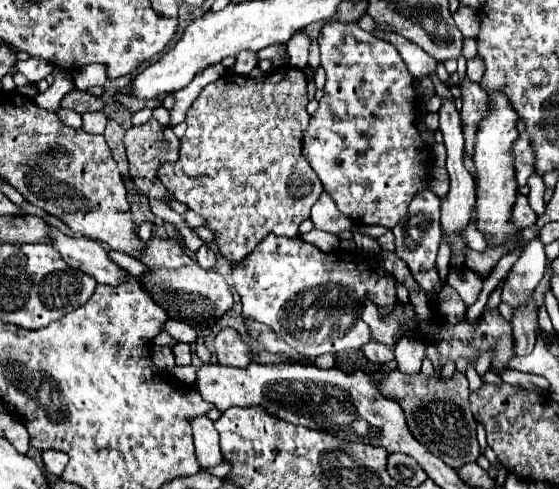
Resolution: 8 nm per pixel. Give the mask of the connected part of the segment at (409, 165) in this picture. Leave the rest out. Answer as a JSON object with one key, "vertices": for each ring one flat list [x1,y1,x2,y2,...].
{"vertices":[[331,21,321,29,317,43,321,47,321,67,327,73,327,83,319,109,311,115,311,123,303,133,303,155,321,179,325,193,329,193,345,217,353,223,393,229,405,215,409,199,421,187,427,187,431,167,429,147,421,141,415,123,419,103,415,99,413,77,391,43,363,31,357,23]]}

